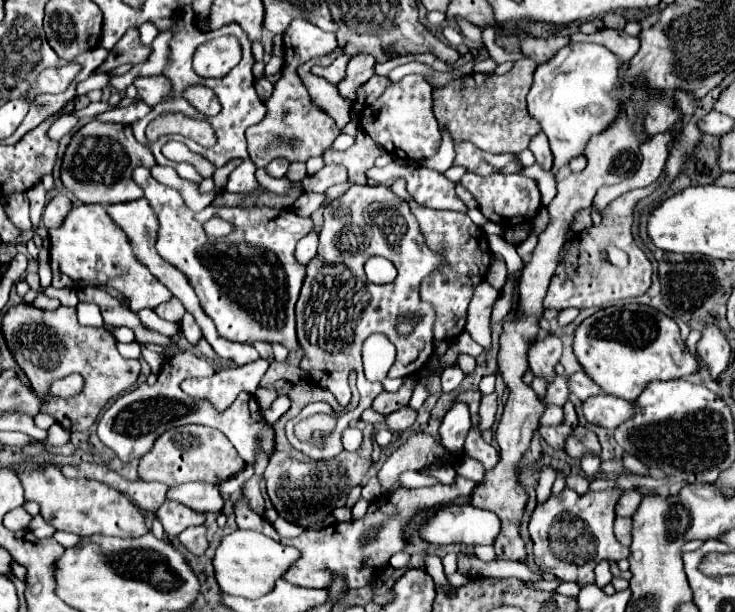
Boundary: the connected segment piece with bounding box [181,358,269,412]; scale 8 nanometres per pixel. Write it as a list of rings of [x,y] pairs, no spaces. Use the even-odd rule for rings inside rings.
[[[259,358],[251,364],[245,366],[233,366],[225,368],[211,378],[191,378],[181,384],[181,388],[193,396],[193,398],[203,398],[209,404],[213,404],[215,410],[225,410],[229,404],[233,404],[235,396],[239,392],[249,392],[255,394],[259,380],[267,372],[269,362]]]

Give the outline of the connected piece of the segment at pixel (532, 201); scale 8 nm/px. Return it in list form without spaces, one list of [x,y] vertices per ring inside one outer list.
[[[467,172],[461,180],[461,184],[473,194],[473,198],[479,202],[481,212],[497,222],[507,226],[517,226],[521,222],[529,222],[537,216],[537,208],[541,204],[541,192],[533,178],[525,178],[519,174],[491,174],[491,176],[477,176],[473,172]]]

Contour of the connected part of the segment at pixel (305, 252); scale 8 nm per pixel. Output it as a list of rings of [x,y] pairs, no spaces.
[[[311,230],[305,238],[301,238],[301,240],[297,242],[297,248],[295,248],[295,258],[297,258],[297,262],[305,266],[305,264],[315,256],[317,244],[319,244],[319,234],[317,234],[315,230]]]

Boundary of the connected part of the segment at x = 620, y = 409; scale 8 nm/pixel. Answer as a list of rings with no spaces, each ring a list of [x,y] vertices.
[[[599,394],[591,396],[583,402],[583,414],[591,424],[603,426],[607,430],[615,430],[625,420],[631,420],[635,412],[635,404],[629,400],[621,400],[617,396]]]

